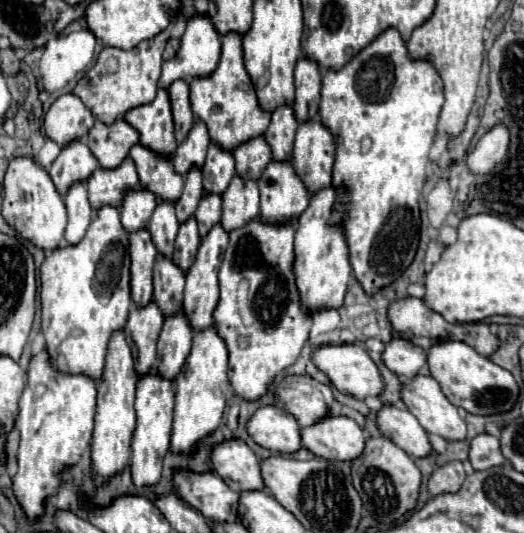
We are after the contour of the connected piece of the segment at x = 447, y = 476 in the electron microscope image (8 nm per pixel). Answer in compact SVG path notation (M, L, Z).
M453 460L453 462L447 462L433 470L433 474L429 476L427 488L429 488L431 496L439 496L445 492L457 492L461 488L463 480L465 480L463 464L459 460Z

